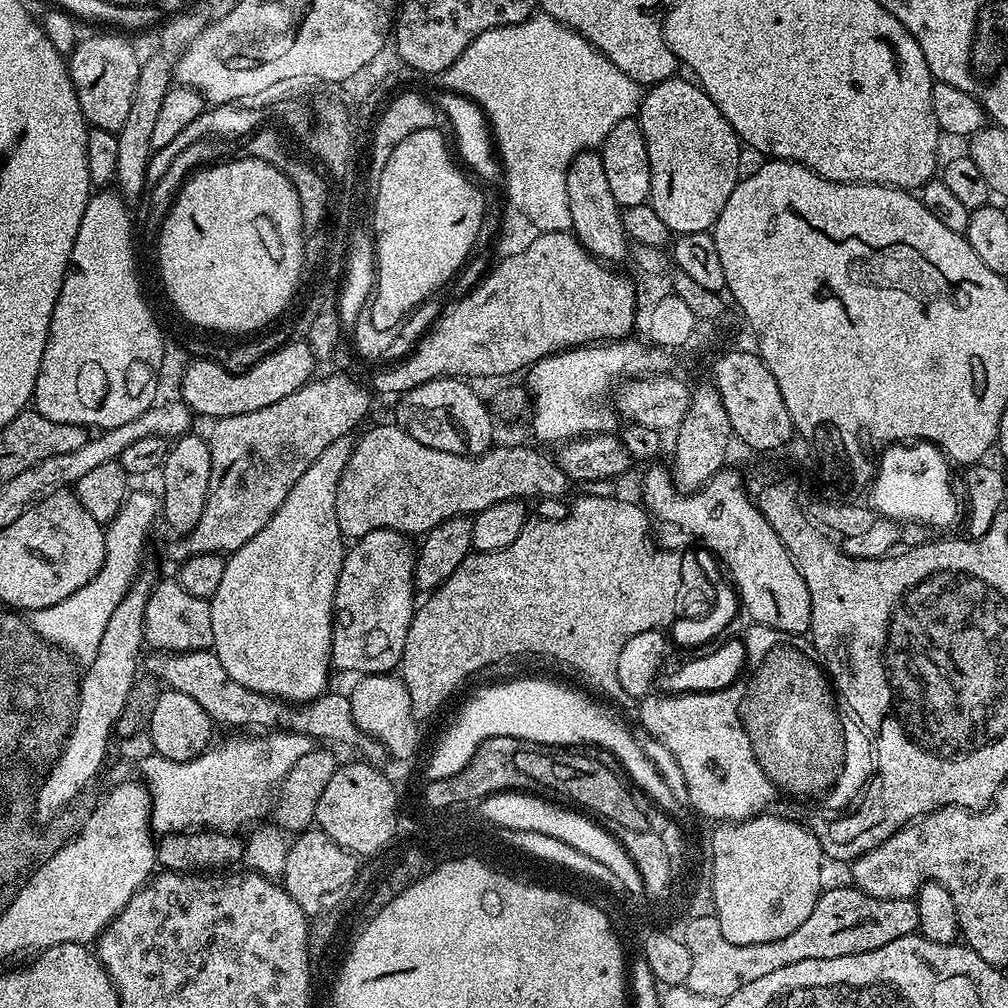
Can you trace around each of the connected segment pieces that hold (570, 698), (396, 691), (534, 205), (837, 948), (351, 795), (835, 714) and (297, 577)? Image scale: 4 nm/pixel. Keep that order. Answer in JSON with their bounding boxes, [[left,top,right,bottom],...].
[[428,680,678,814],[348,674,420,761],[442,14,642,233],[682,886,919,1002],[315,762,398,858],[746,648,844,796],[210,435,354,702]]

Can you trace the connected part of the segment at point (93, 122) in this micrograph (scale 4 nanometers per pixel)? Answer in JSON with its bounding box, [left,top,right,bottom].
[66,35,142,134]

